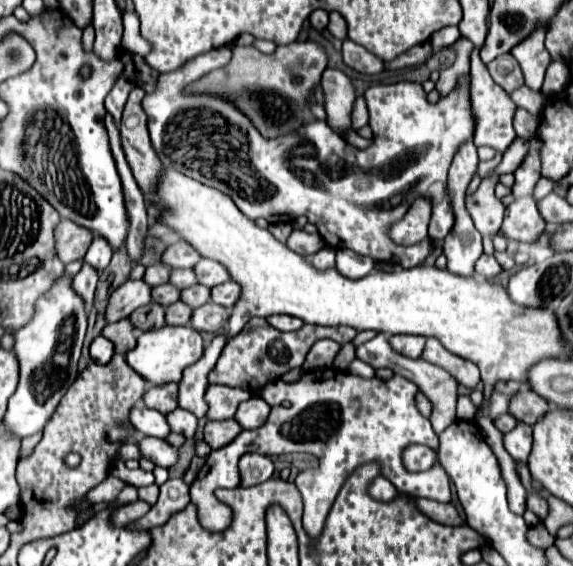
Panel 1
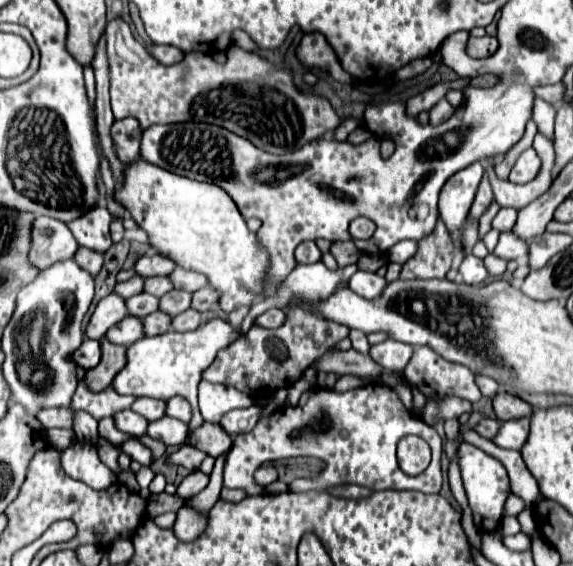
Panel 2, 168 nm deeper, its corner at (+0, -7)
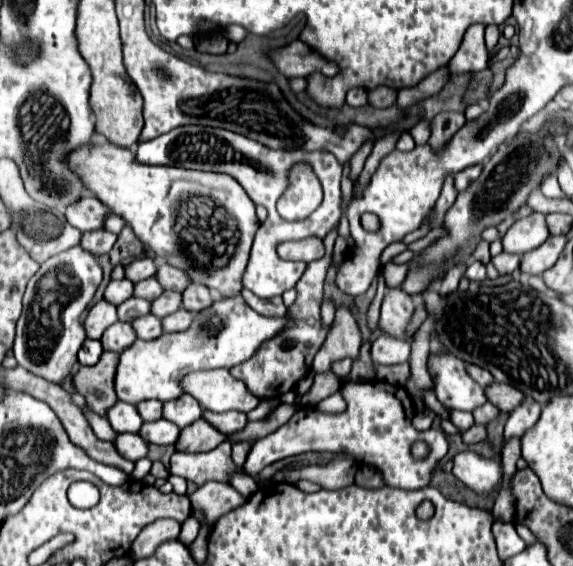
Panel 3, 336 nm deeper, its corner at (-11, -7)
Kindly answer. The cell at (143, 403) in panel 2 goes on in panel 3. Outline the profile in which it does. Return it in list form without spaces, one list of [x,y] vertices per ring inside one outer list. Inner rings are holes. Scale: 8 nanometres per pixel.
[[[144,400],[144,402],[136,404],[136,408],[138,408],[138,414],[142,416],[144,422],[162,418],[162,402],[160,400]]]

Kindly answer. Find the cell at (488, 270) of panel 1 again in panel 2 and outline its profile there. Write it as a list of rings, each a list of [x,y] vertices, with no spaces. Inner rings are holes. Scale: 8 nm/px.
[[[473,254],[465,256],[465,260],[461,262],[459,272],[461,272],[465,284],[483,284],[483,282],[489,280],[489,272],[487,272],[483,260],[473,256]]]

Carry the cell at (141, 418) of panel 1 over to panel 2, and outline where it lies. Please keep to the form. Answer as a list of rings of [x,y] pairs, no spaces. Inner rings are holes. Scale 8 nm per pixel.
[[[123,410],[123,412],[117,412],[115,418],[115,424],[117,428],[121,428],[121,432],[127,432],[131,436],[145,436],[147,434],[147,426],[149,426],[149,420],[145,420],[141,414],[133,412],[133,410]]]

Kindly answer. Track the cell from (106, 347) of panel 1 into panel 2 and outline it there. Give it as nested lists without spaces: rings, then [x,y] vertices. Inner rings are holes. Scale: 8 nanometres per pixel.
[[[85,340],[81,344],[81,348],[77,352],[73,352],[73,360],[85,370],[95,368],[99,364],[99,360],[101,360],[101,346],[99,346],[99,342],[97,340]]]

